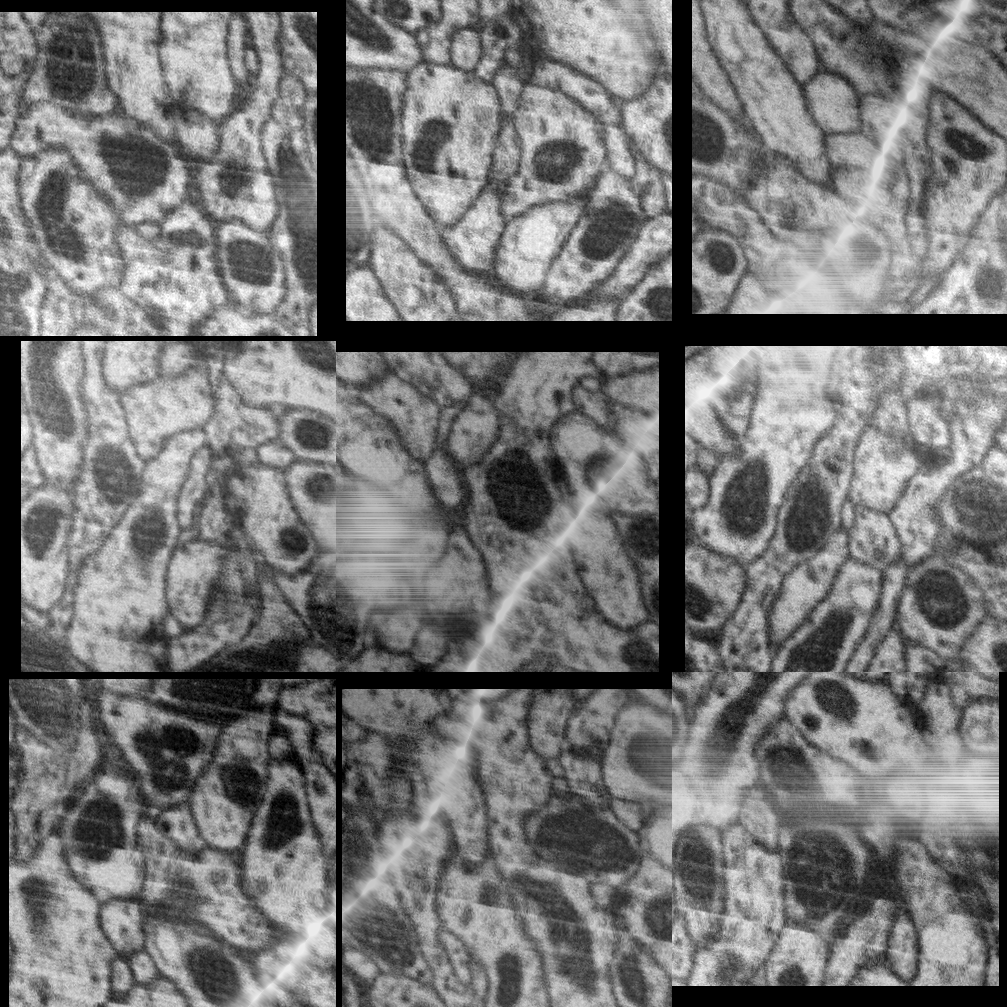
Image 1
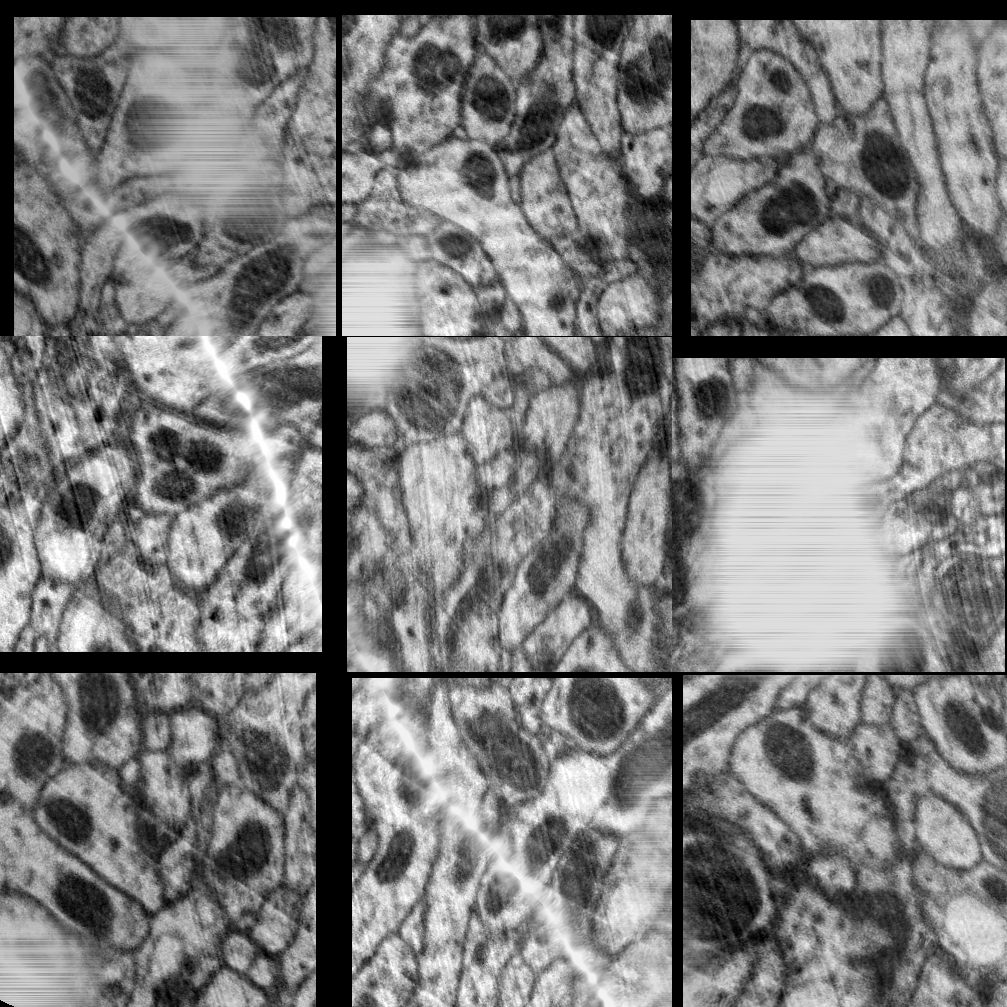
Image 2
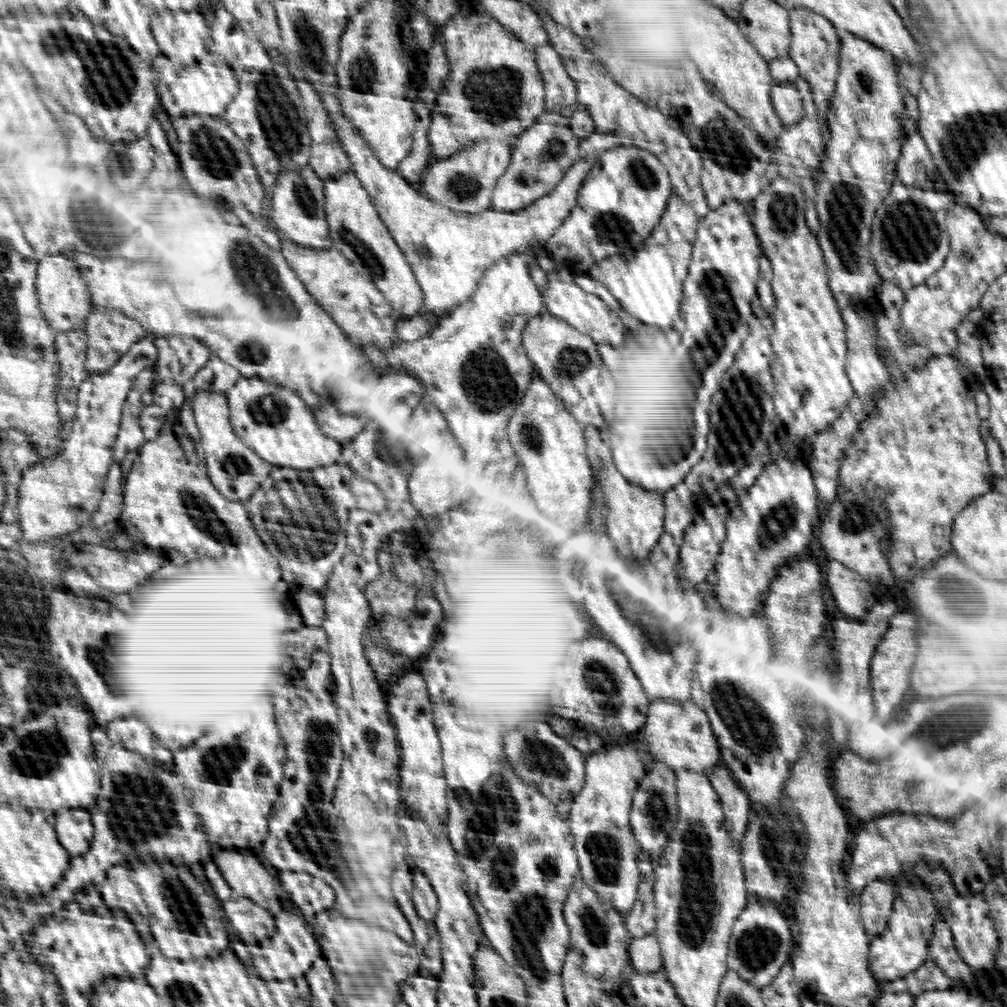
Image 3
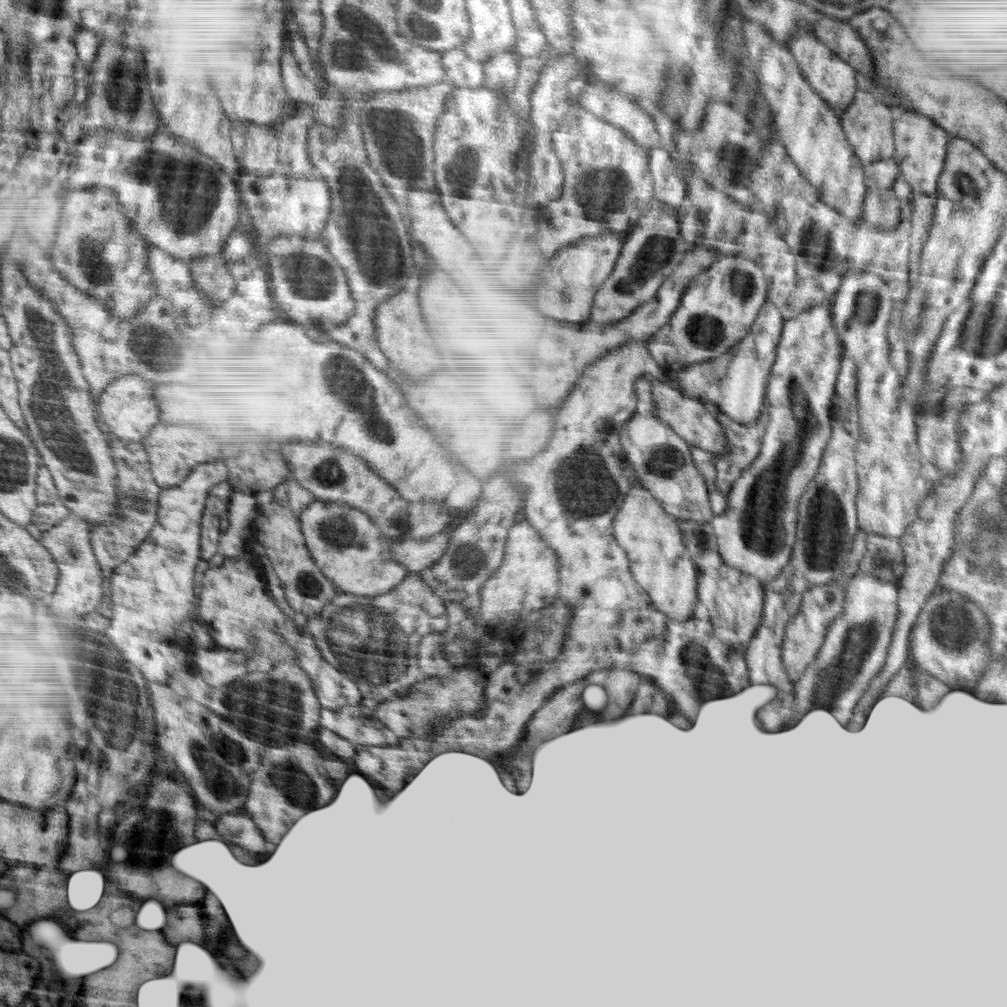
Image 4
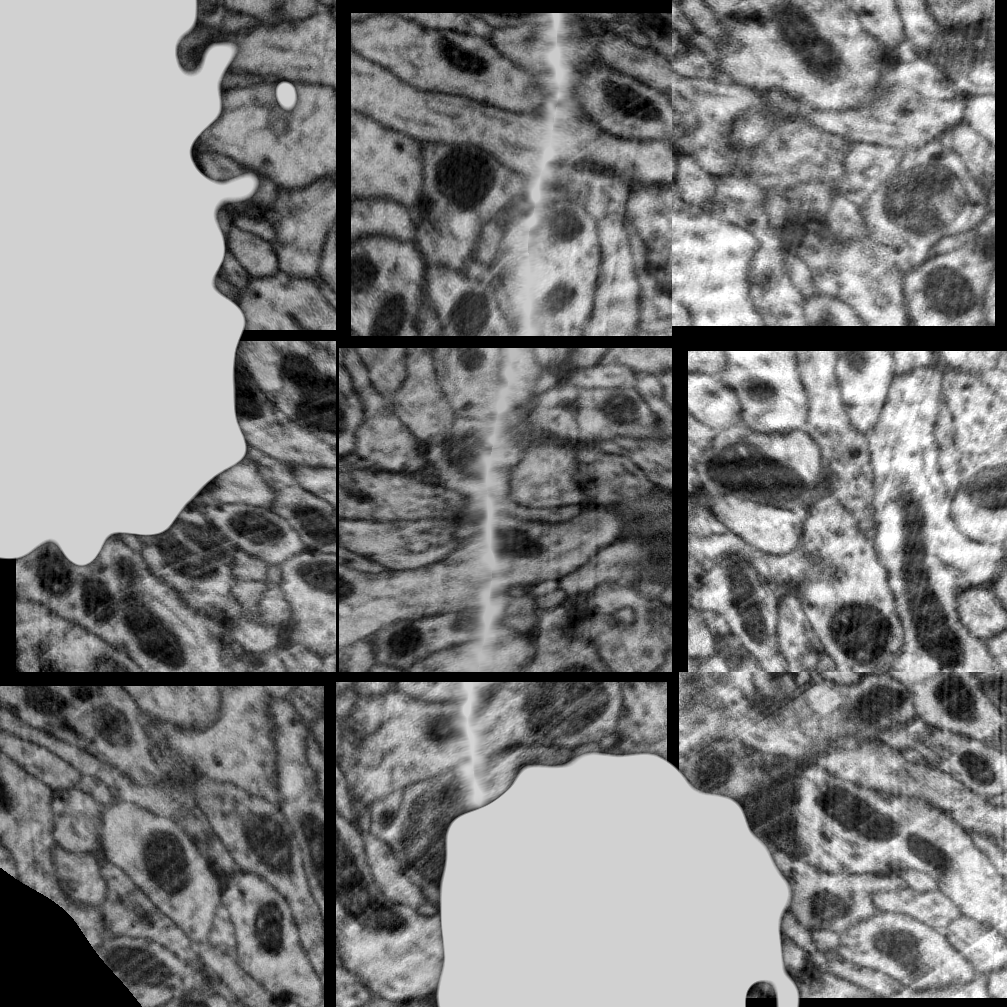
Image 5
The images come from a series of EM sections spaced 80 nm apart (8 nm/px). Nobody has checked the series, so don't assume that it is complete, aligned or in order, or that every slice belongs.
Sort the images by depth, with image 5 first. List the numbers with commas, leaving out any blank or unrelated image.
5, 2, 1, 4, 3

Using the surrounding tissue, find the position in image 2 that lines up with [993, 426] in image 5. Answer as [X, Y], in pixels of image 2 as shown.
[840, 714]

